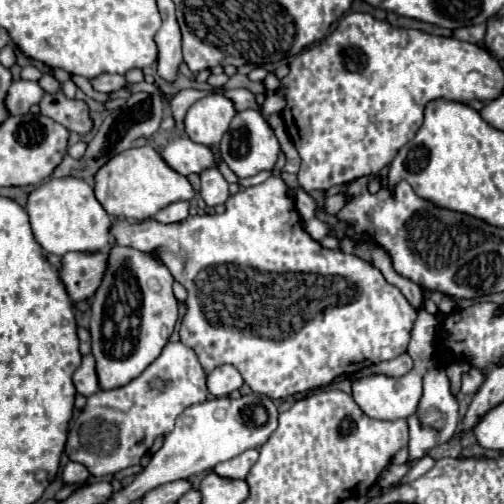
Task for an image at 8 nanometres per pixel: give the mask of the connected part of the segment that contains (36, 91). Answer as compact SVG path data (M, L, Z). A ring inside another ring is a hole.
M17 80L11 84L7 98L5 98L5 110L15 116L15 114L27 114L33 104L39 104L43 98L43 88L37 82L27 82L27 80Z

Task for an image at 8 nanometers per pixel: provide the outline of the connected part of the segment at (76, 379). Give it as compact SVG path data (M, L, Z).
M93 354L83 356L81 366L79 366L77 372L73 374L73 384L75 384L77 392L83 394L83 396L91 396L91 394L99 392L97 374L95 374L95 358L93 358Z

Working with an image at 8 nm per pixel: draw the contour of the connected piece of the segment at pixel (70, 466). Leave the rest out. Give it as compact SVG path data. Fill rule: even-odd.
M71 460L65 464L65 468L63 468L63 480L65 480L67 484L85 482L87 478L89 478L89 470L87 470L83 464L71 462Z

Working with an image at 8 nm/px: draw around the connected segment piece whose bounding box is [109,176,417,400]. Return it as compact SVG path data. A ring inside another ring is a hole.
M271 176L257 186L249 186L243 192L229 196L227 210L223 214L203 214L203 216L195 214L195 216L187 216L183 222L173 222L173 224L163 224L163 222L157 222L155 218L145 218L145 220L123 218L123 220L115 220L109 230L115 244L135 248L143 254L153 254L161 264L165 264L169 268L171 276L187 288L189 298L187 298L187 314L181 324L181 342L195 350L205 372L211 372L215 366L221 366L221 364L233 364L241 372L245 384L255 394L267 396L271 400L281 400L281 398L293 396L297 392L307 392L313 388L327 386L333 382L333 378L337 378L341 374L353 374L353 372L369 368L373 364L393 360L393 358L405 354L409 340L411 340L411 330L417 320L417 310L407 302L407 298L403 298L403 294L397 286L391 286L383 278L383 274L379 274L379 270L375 270L371 264L367 264L365 260L361 260L357 256L343 254L339 250L325 250L325 248L321 248L319 242L315 242L311 236L307 236L307 232L301 226L301 218L295 210L295 202L291 196L287 196L287 190L289 190L287 184L279 176Z

